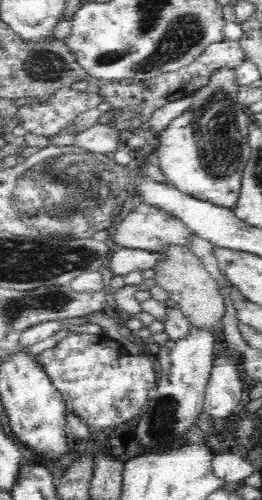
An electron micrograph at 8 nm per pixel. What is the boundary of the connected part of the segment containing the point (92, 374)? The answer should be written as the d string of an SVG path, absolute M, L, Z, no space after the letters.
M84 332L69 333L56 346L40 353L38 361L44 365L46 373L50 375L52 383L65 400L67 411L76 414L80 421L91 429L114 428L139 418L148 402L149 392L155 385L154 367L146 364L145 358L135 353L126 343L118 343L110 339L104 332L95 336Z

